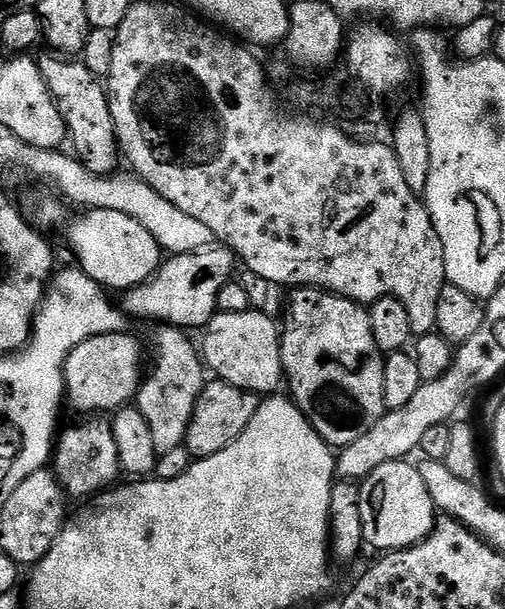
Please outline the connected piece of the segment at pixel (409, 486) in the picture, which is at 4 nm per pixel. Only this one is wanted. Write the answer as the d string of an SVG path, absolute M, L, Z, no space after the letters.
M413 461L380 464L376 472L361 479L358 491L360 520L364 524L362 541L367 547L371 546L377 552L403 550L420 544L434 529L436 511L432 496L428 496L428 487Z

